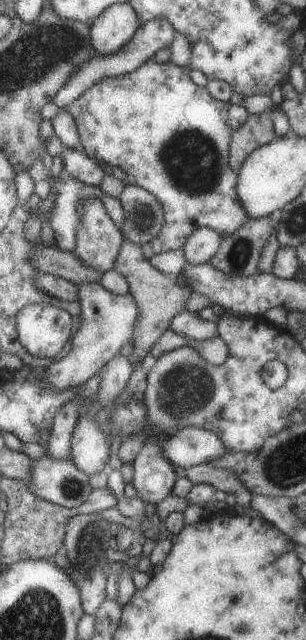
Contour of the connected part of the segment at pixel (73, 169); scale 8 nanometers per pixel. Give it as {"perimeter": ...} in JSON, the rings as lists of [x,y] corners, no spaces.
{"perimeter":[[[77,148],[64,150],[61,162],[62,168],[68,172],[68,176],[78,179],[84,184],[96,186],[102,180],[102,168],[93,158],[79,153]]]}

